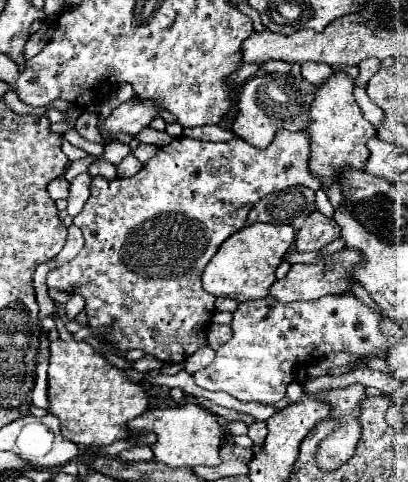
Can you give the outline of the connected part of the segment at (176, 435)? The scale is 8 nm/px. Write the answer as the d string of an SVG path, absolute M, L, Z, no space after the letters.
M185 404L177 408L153 408L147 410L145 416L133 420L127 424L129 438L133 446L145 444L145 432L151 432L157 436L149 448L155 454L155 460L167 466L215 466L219 464L219 448L221 448L221 428L215 418L215 414L207 408L201 408L197 404Z

